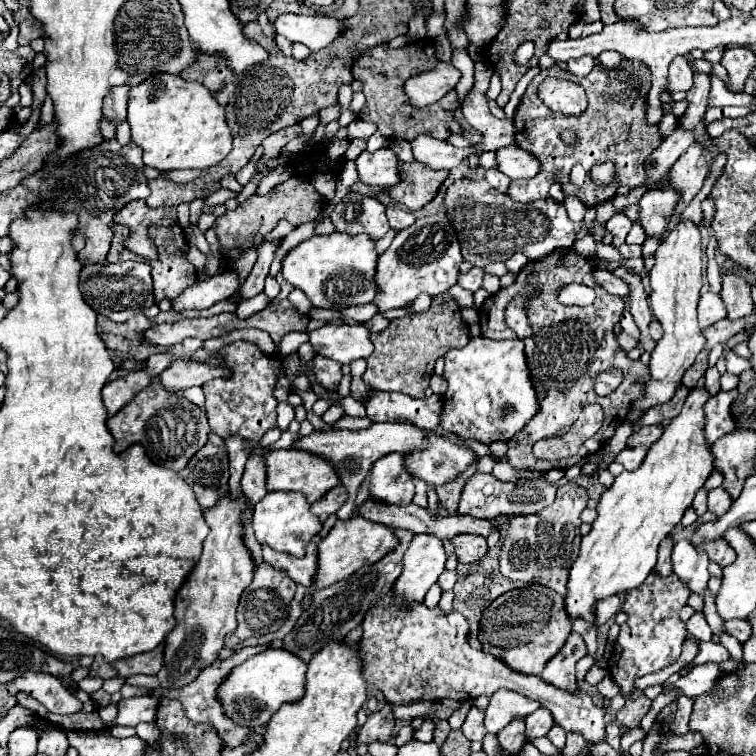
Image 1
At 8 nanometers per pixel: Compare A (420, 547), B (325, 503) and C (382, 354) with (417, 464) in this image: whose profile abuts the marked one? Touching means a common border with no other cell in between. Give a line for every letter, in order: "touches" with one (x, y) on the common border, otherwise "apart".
A: apart
B: apart
C: apart

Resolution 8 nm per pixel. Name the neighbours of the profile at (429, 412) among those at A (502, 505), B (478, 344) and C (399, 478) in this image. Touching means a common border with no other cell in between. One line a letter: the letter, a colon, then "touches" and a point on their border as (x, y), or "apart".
A: apart
B: touches (442, 410)
C: apart

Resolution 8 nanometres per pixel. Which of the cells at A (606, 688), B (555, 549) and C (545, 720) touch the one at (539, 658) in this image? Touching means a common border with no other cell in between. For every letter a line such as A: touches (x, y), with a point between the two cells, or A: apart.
A: apart
B: touches (547, 587)
C: apart

